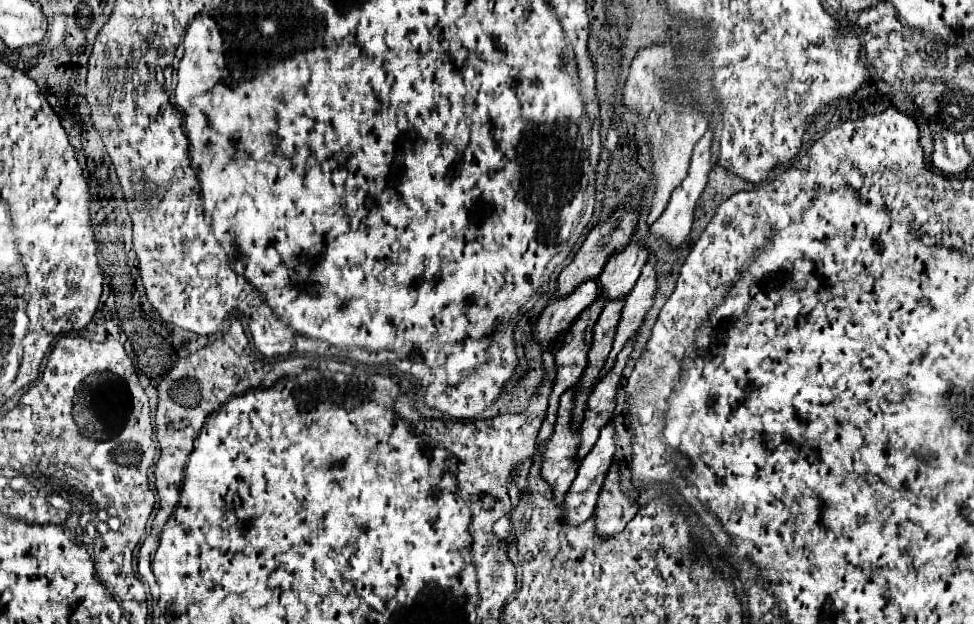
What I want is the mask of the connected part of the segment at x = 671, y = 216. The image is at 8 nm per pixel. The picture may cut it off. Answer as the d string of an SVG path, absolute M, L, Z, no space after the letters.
M709 129L695 145L693 149L693 157L691 157L691 167L689 167L689 173L685 177L685 181L673 191L671 195L671 201L667 205L667 209L663 211L663 215L651 225L651 233L657 235L657 237L663 237L663 241L667 241L673 249L679 247L681 243L685 243L689 231L691 231L691 223L693 223L693 209L695 209L695 203L699 199L699 195L703 193L705 185L707 185L707 175L711 171L711 139L713 139L713 131Z

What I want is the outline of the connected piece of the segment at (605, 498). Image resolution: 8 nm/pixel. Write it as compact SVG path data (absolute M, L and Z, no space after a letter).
M615 463L609 469L609 475L605 479L605 485L599 493L599 501L595 507L597 531L605 537L619 533L637 515L637 511L639 503L629 499L621 491L621 463Z

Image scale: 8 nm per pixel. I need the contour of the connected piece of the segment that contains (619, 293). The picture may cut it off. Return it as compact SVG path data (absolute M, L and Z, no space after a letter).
M633 237L633 241L629 241L629 245L621 253L609 257L603 273L599 275L601 295L607 301L625 297L637 283L641 267L645 265L647 259L649 259L649 249L641 247L637 237Z

